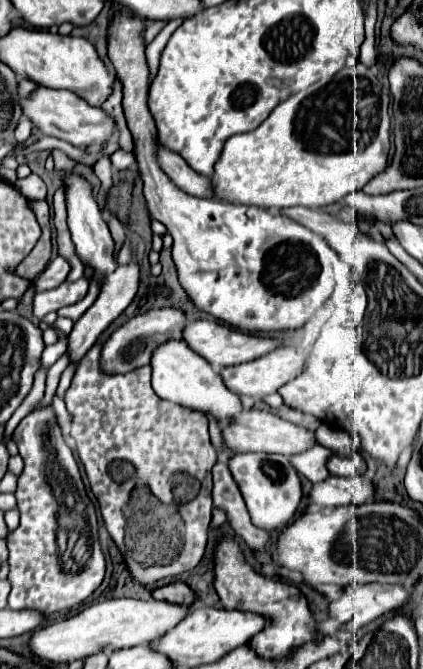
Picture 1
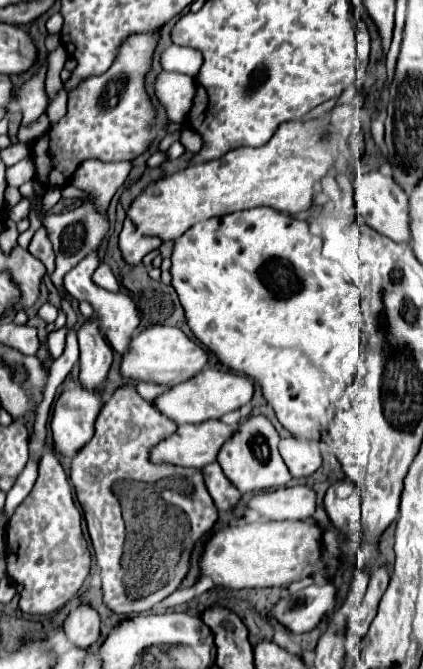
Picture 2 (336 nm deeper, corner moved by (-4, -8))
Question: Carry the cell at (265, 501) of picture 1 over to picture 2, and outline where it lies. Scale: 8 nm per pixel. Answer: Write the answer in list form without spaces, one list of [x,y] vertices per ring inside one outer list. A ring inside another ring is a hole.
[[[262,414],[248,416],[234,432],[234,438],[226,440],[226,444],[218,452],[216,460],[218,460],[224,476],[240,492],[260,492],[260,490],[268,490],[272,486],[286,486],[292,476],[290,476],[284,460],[278,454],[278,442],[280,442],[280,436],[266,416],[262,416]]]

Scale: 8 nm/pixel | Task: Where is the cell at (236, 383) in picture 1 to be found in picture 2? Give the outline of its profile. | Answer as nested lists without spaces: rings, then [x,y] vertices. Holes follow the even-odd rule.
[[[206,368],[198,372],[194,378],[180,382],[172,388],[168,388],[164,394],[152,400],[154,408],[166,418],[170,418],[176,424],[200,424],[206,420],[222,418],[226,412],[238,410],[240,406],[248,404],[254,394],[254,382],[248,376],[232,374],[230,370],[220,370],[220,368]]]

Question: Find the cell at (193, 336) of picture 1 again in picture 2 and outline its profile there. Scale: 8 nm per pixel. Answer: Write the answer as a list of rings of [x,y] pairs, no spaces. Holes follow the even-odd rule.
[[[150,326],[130,340],[130,348],[126,350],[126,354],[122,354],[120,360],[120,376],[139,382],[136,385],[137,392],[145,400],[152,402],[154,398],[168,390],[168,387],[163,386],[174,386],[178,382],[192,378],[206,366],[206,362],[208,362],[206,352],[190,338],[186,338],[186,334],[180,328]]]

